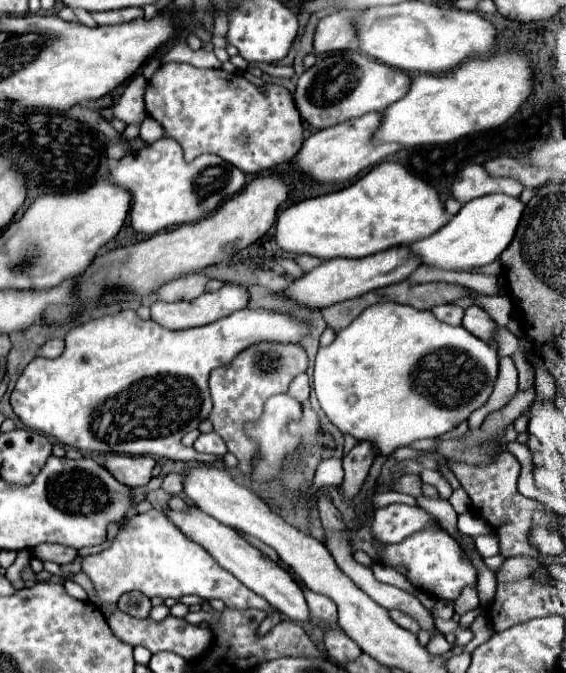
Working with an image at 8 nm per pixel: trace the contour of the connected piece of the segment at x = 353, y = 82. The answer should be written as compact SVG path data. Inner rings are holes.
M348 50L344 54L328 54L306 70L298 78L294 104L302 120L320 130L352 118L360 118L368 112L382 112L398 98L402 98L408 92L408 86L410 78L402 70L376 62L362 52Z

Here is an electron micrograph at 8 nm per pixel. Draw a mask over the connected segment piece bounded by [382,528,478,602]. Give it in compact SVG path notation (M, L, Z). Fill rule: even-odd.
M428 528L422 532L416 532L402 544L390 544L386 552L382 554L382 560L386 564L402 564L408 568L408 580L428 592L432 598L442 598L442 600L456 600L460 592L468 586L474 586L478 580L478 570L468 558L468 554L458 546L458 542L444 530L440 528Z

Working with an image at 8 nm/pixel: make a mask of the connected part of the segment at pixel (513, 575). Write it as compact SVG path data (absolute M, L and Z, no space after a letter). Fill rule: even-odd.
M516 556L516 558L508 558L502 568L496 572L496 580L504 582L504 580L520 580L524 576L530 576L530 570L540 566L538 560L532 560L528 556Z

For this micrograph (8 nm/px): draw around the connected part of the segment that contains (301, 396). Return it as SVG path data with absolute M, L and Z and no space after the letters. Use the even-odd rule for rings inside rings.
M298 374L298 376L292 380L288 394L290 394L290 396L294 396L298 402L304 402L304 400L308 400L308 394L310 394L308 376L306 376L306 374Z

